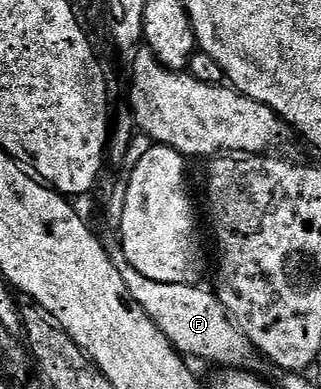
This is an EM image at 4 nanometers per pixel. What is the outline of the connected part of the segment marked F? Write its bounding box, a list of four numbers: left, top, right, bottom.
[115,257,261,368]

